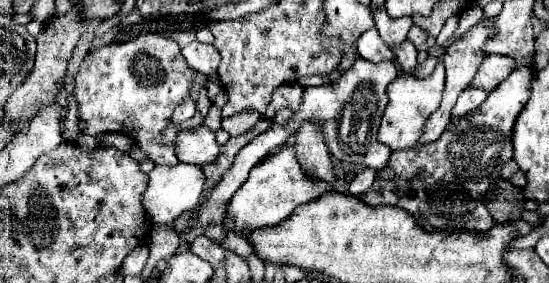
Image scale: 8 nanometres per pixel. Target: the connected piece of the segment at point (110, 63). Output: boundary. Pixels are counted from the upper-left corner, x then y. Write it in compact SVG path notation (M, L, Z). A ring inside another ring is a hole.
M158 33L138 35L124 43L108 43L98 47L86 55L76 75L74 97L78 103L78 119L86 123L84 133L98 137L102 133L122 133L130 139L136 137L136 145L146 153L146 157L156 165L176 165L178 159L170 145L162 143L164 129L172 123L174 109L190 97L192 83L196 79L196 71L188 67L180 53L180 45L174 39L166 39Z

